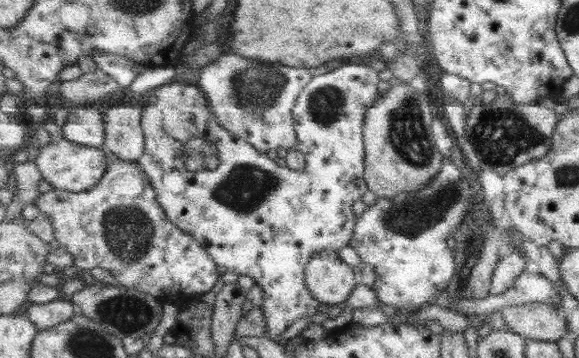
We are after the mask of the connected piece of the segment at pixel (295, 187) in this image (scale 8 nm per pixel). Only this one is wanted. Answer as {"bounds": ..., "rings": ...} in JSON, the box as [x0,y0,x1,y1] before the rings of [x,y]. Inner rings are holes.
{"bounds":[137,64,379,338],"rings":[[[343,64],[337,70],[327,70],[319,74],[314,74],[313,80],[303,90],[299,96],[299,102],[294,108],[295,130],[298,131],[299,144],[297,149],[301,151],[306,158],[306,167],[304,169],[293,170],[290,167],[279,166],[275,162],[275,158],[268,158],[267,153],[263,153],[255,148],[250,142],[244,138],[236,137],[227,127],[219,124],[217,115],[214,114],[209,107],[206,95],[197,86],[190,86],[187,83],[182,83],[174,80],[170,84],[165,84],[155,89],[149,105],[145,106],[142,114],[142,127],[146,136],[146,149],[143,156],[137,161],[146,171],[147,176],[151,179],[152,185],[158,194],[158,201],[162,203],[162,207],[166,210],[166,215],[171,222],[174,222],[181,230],[187,234],[191,234],[193,238],[197,239],[207,252],[211,255],[216,263],[224,266],[231,272],[237,274],[244,274],[249,276],[262,290],[263,305],[266,321],[268,324],[268,336],[273,338],[279,334],[289,336],[293,333],[295,328],[303,325],[310,320],[319,320],[322,318],[322,313],[317,312],[317,308],[321,306],[322,302],[317,300],[312,293],[309,286],[306,285],[306,266],[309,261],[320,252],[324,250],[338,250],[350,244],[351,239],[355,234],[355,226],[357,226],[358,218],[353,212],[353,204],[357,200],[363,198],[363,194],[367,192],[368,184],[366,183],[366,143],[364,126],[366,122],[366,114],[375,102],[379,100],[379,78],[378,72],[369,68],[369,66],[359,66],[359,64]],[[193,137],[204,137],[210,140],[219,150],[220,165],[215,170],[193,171],[189,167],[179,164],[179,154],[183,150],[183,144]]]}

